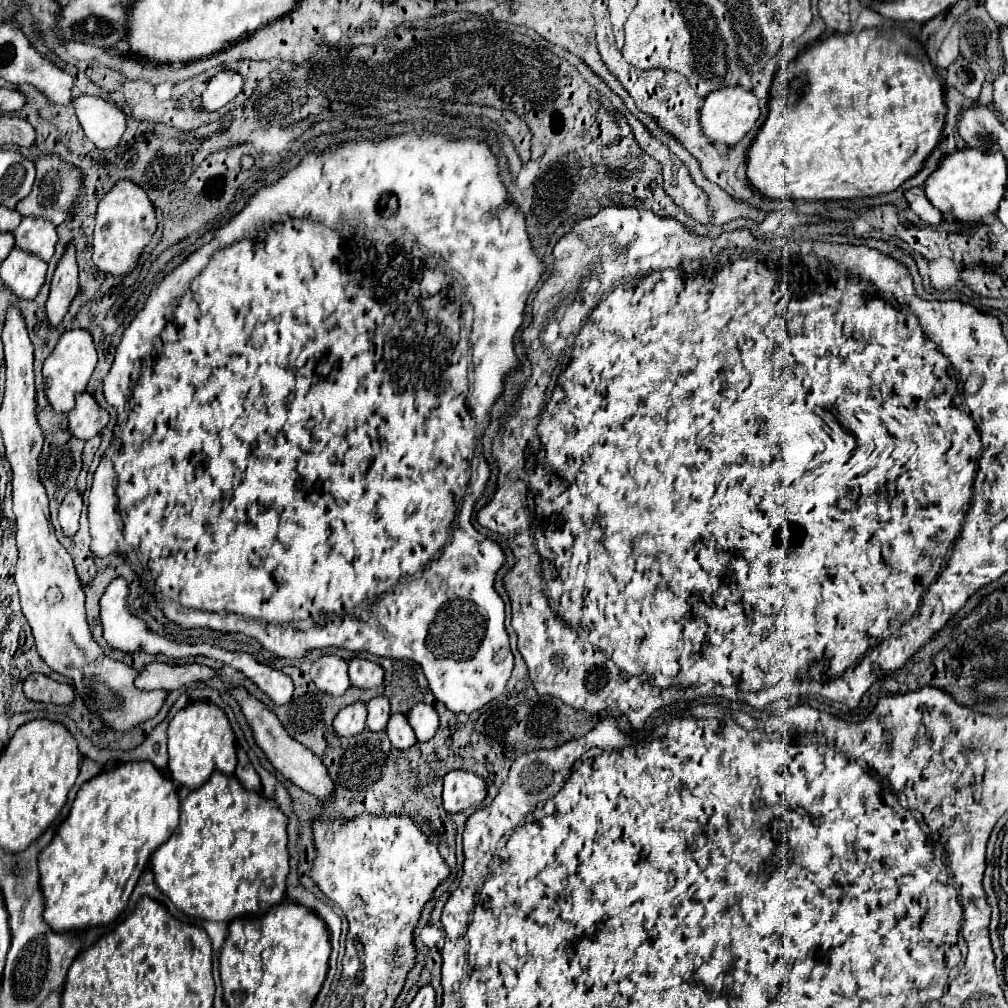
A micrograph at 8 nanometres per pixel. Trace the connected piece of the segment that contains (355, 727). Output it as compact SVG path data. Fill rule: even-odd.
M363 702L345 706L345 708L337 714L337 718L333 720L333 728L335 728L337 734L341 734L341 736L361 734L361 732L365 730L365 716L367 716L367 710L365 710L365 704L363 704Z

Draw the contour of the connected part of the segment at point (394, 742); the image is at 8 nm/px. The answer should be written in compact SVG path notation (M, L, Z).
M393 714L387 722L385 732L391 740L391 746L399 748L399 750L407 750L417 742L417 736L415 736L415 732L413 732L405 714Z

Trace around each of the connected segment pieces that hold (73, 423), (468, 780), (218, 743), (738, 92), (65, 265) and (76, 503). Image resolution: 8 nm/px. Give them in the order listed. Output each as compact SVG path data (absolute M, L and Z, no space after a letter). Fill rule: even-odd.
M89 392L77 394L77 404L69 412L69 432L73 436L77 436L79 440L89 440L97 436L107 426L107 422L107 410L101 408Z
M451 770L443 778L443 806L449 814L479 806L487 796L483 776L467 770Z
M193 702L179 710L169 722L169 772L181 786L193 790L201 786L213 770L233 776L237 766L235 734L225 712L209 702Z
M727 86L713 90L705 102L703 108L699 110L699 126L703 134L711 142L723 142L727 146L735 146L751 128L755 126L759 118L759 106L757 106L757 96L751 90L745 90L743 86Z
M67 244L65 254L61 256L55 268L55 274L51 280L51 292L47 298L47 316L51 326L57 326L67 314L67 308L79 290L77 276L79 276L79 268L75 258L75 246Z
M71 490L59 506L59 524L65 532L65 536L73 536L79 530L81 510L83 510L83 498L77 490Z

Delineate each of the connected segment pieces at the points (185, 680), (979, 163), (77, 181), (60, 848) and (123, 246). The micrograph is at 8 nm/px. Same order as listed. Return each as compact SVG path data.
M153 662L145 666L135 684L143 690L177 690L193 682L205 682L215 678L215 670L203 664L163 664Z
M963 148L963 150L957 150L957 152L949 154L937 166L937 170L925 180L923 188L925 188L925 194L927 194L929 202L935 208L939 208L941 212L949 212L951 216L955 216L961 222L983 222L987 216L997 212L999 202L1001 202L1001 198L1005 194L1005 188L1007 188L1007 162L1005 162L1005 158L1003 158L1003 154L999 150L983 152L983 150Z
M41 156L37 162L37 178L33 184L33 190L27 198L23 198L17 204L17 212L21 216L31 216L31 218L45 218L49 222L53 222L55 226L59 226L67 214L71 212L71 204L77 200L77 194L81 190L81 172L67 164L65 160L61 160L59 156Z
M127 762L103 770L81 786L67 820L57 836L39 852L39 874L43 892L43 920L55 930L83 930L113 922L127 906L129 896L145 870L151 852L161 846L179 824L179 796L175 784L151 762Z
M119 180L109 192L103 194L97 214L95 214L95 230L93 230L93 262L95 266L113 276L125 276L137 264L139 254L149 244L151 236L157 230L155 208L147 198L147 192L137 186L133 180Z

